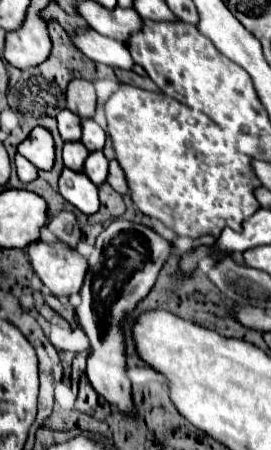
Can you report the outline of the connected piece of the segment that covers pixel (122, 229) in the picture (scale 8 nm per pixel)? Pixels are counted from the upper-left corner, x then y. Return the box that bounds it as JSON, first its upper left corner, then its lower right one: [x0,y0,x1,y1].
[76,219,172,415]

